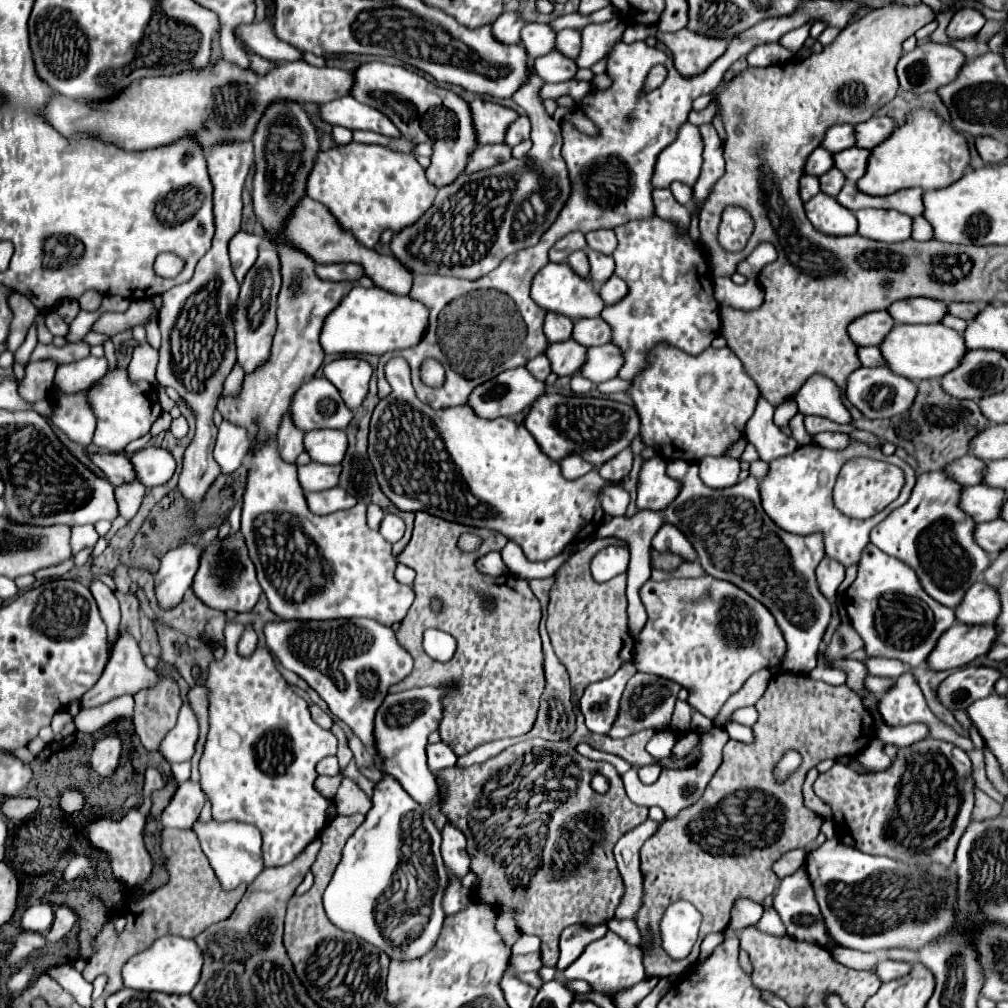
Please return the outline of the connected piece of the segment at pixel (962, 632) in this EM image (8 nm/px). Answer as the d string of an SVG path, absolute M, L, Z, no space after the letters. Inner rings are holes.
M955 622L941 634L927 664L933 670L961 668L977 656L987 654L997 642L997 634L997 626L961 626L961 622Z

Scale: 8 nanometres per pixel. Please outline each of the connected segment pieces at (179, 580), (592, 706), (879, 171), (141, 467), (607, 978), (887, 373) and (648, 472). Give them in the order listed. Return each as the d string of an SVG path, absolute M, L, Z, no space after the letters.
M183 544L175 550L169 550L161 562L159 570L155 574L155 596L161 610L175 608L183 594L191 588L193 576L199 566L201 548L193 544Z
M625 664L607 678L605 682L591 684L581 698L581 712L585 716L585 724L595 734L609 734L613 722L617 720L617 708L621 702L623 688L629 678L635 674L633 664Z
M919 108L905 124L901 124L885 142L875 146L869 156L867 172L857 180L857 188L863 194L889 196L901 188L919 186L923 190L937 190L959 180L969 166L969 148L963 136L953 132L949 124L937 118L937 114Z
M155 446L135 452L131 456L131 462L137 472L137 480L143 482L143 486L147 488L167 484L177 468L173 454L165 448L155 448Z
M607 932L603 938L591 942L583 950L583 954L563 971L563 974L568 980L589 982L593 992L601 992L601 994L607 994L609 998L615 998L615 994L635 986L637 982L641 982L645 978L643 950L639 946L629 946L617 934Z
M887 366L859 368L847 380L847 398L867 418L893 418L913 406L913 398L917 398L917 384L905 376L893 374Z
M659 456L645 460L637 488L639 510L665 510L665 506L669 506L669 502L673 502L677 496L677 490L681 490L681 482L675 482L665 472L661 472Z

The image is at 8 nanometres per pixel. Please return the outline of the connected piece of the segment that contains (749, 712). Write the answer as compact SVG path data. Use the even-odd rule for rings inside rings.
M753 706L743 707L741 710L735 710L729 721L727 722L737 722L737 724L743 724L743 726L753 726L757 722L757 710Z

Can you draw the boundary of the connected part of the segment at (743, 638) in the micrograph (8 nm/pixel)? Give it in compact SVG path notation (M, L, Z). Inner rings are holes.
M709 574L665 582L647 580L641 600L649 620L635 642L633 664L641 672L679 682L689 690L691 708L709 720L715 720L729 696L757 670L783 672L787 646L773 614L739 586L709 578Z

